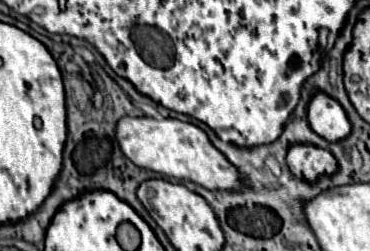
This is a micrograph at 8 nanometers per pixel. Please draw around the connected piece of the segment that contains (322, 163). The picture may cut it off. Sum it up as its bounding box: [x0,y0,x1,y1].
[288,145,338,183]

